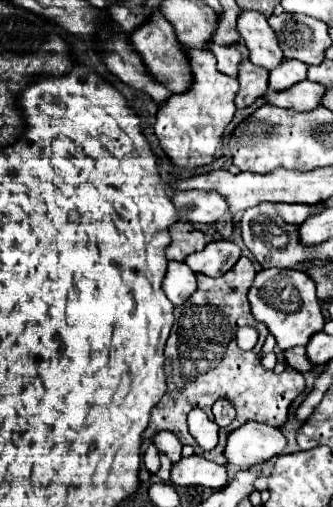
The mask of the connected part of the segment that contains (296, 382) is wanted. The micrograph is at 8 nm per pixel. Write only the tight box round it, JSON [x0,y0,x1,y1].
[143,255,305,465]

